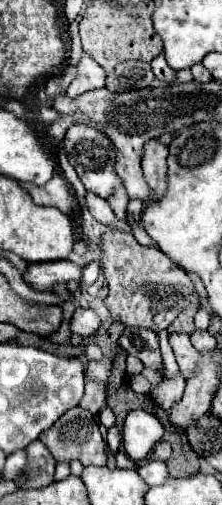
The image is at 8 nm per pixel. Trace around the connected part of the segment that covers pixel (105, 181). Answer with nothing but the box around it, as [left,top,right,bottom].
[65,123,119,199]

